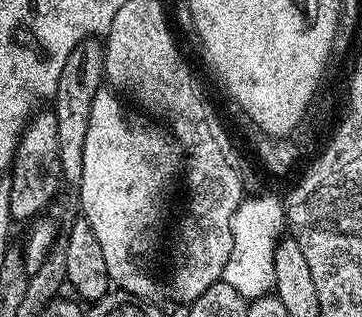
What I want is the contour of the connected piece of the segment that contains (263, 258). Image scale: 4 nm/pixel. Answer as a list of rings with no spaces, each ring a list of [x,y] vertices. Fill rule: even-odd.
[[[254,196],[243,199],[230,223],[234,234],[232,254],[224,266],[222,280],[247,301],[261,299],[275,291],[274,252],[284,236],[286,213],[280,200],[274,196]]]

